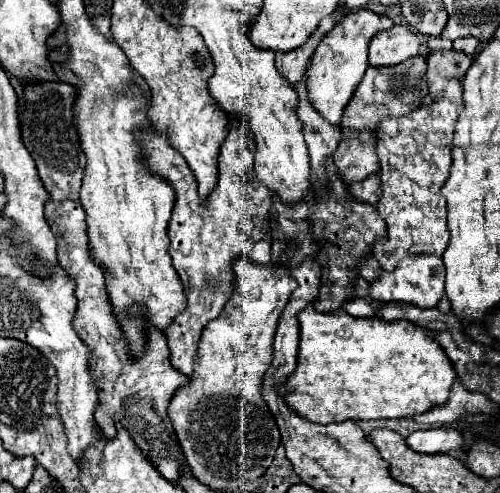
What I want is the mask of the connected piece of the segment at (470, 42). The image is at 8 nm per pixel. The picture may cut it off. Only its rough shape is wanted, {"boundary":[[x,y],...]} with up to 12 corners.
{"boundary":[[474,36],[458,38],[454,50],[476,54],[480,42]]}

